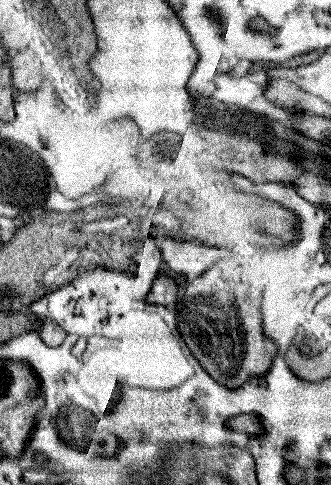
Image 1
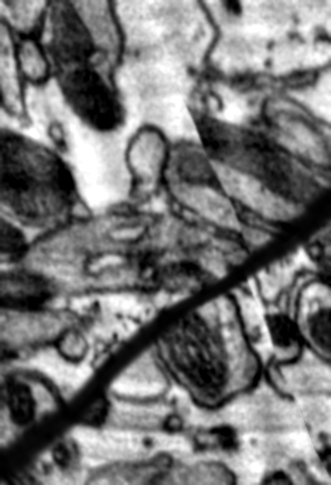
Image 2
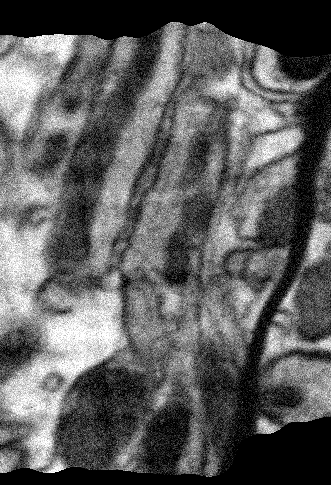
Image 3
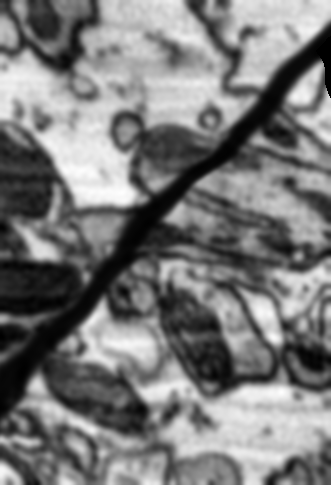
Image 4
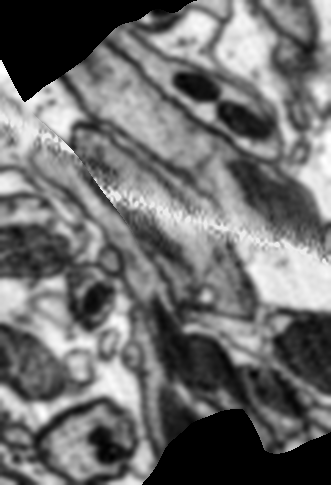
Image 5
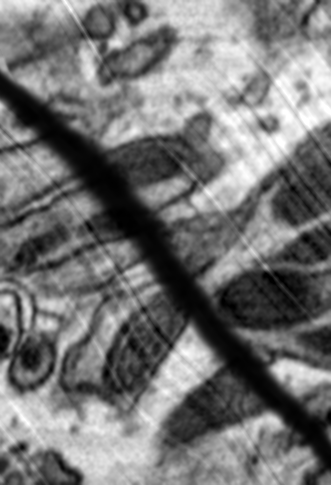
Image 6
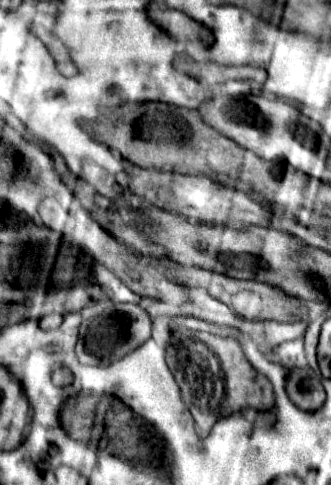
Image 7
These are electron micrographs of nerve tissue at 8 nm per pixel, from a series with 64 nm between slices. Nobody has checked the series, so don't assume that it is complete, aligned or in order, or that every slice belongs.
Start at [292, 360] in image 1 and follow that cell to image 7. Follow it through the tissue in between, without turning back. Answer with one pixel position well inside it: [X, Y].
[305, 391]

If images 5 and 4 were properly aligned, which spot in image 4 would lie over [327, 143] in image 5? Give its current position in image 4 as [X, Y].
[208, 85]

